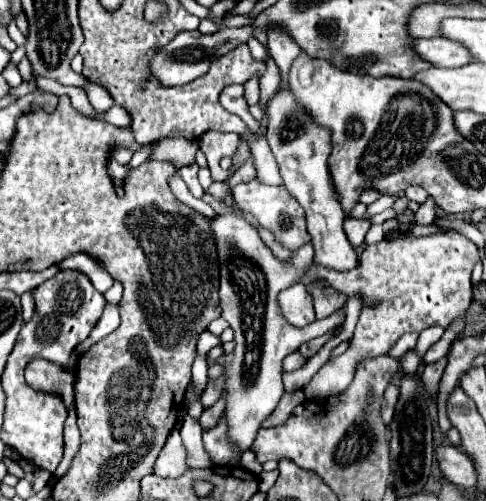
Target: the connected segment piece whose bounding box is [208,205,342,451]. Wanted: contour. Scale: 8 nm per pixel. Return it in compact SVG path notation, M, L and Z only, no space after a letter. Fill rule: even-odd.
M234 205L230 211L208 219L212 227L212 237L216 241L218 265L220 265L220 307L222 317L230 323L236 335L234 359L226 365L226 385L228 401L226 401L226 419L228 419L228 435L240 449L248 449L262 427L262 421L276 409L284 385L282 385L282 359L294 353L308 339L320 337L330 331L334 325L342 321L342 311L324 317L312 327L292 327L284 323L280 315L276 297L282 289L292 283L304 279L306 269L312 265L314 249L312 245L304 245L292 253L290 261L280 261L260 239L256 227L252 227Z

